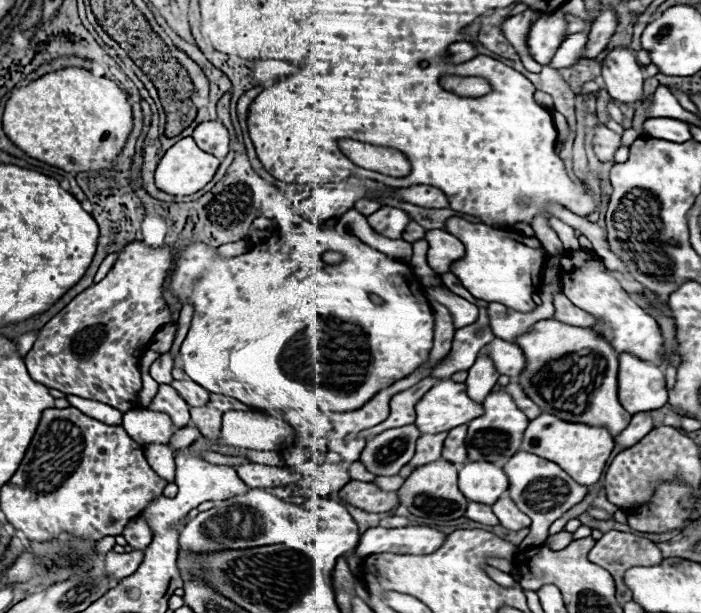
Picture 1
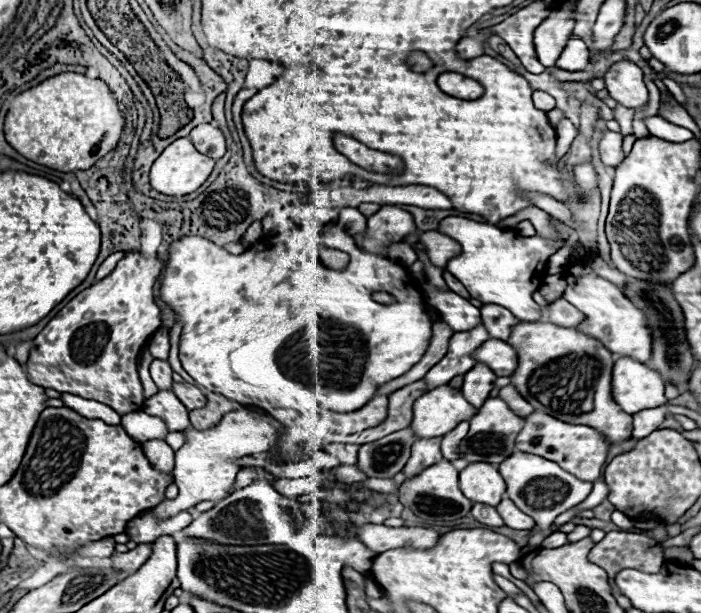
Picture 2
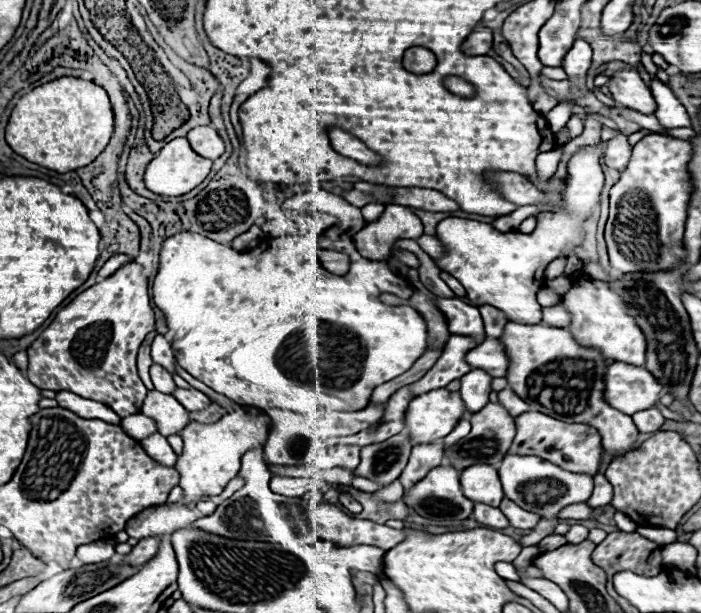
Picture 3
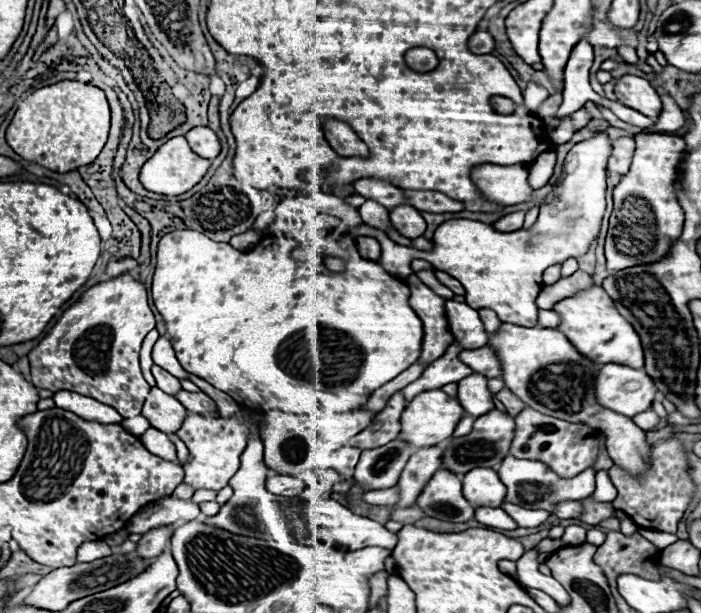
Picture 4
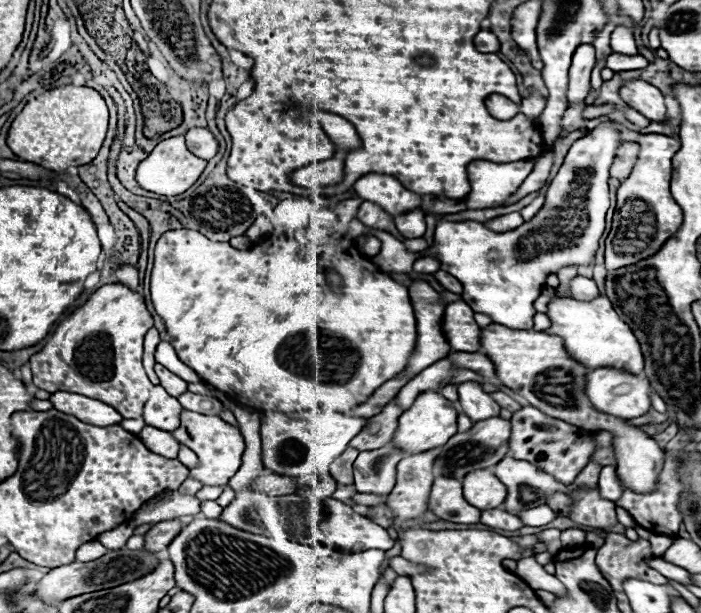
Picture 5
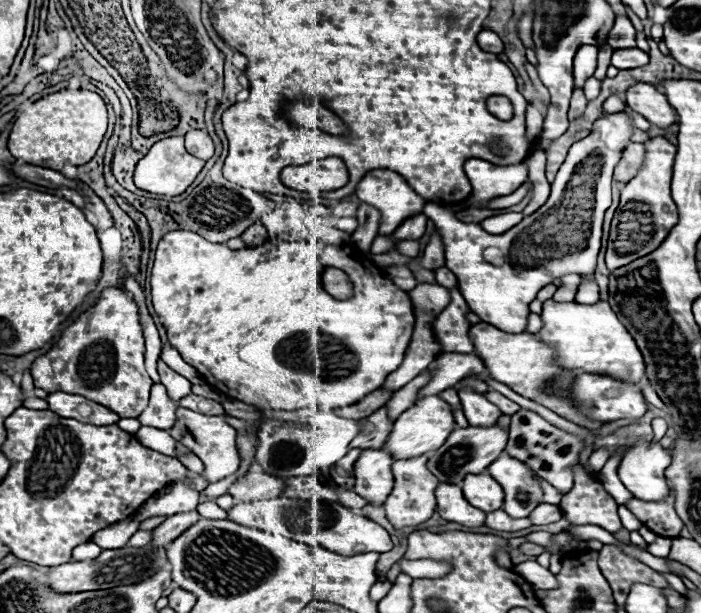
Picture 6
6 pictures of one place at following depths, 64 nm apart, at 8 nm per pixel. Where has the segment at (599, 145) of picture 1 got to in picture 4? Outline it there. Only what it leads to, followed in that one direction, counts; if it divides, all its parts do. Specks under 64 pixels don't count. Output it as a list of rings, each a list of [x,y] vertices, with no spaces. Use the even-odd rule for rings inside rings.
[[[618,138],[618,140],[614,140],[612,156],[610,156],[610,160],[608,160],[608,170],[610,170],[610,172],[616,172],[616,174],[620,174],[620,176],[624,176],[624,174],[630,170],[634,150],[636,150],[634,138]]]

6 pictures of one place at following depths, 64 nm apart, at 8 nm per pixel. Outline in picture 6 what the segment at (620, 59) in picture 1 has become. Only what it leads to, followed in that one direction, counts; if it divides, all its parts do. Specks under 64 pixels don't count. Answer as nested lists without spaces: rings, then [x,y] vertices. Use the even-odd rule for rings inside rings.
[[[638,82],[636,86],[628,88],[626,100],[628,100],[628,106],[634,112],[640,112],[654,126],[668,128],[668,126],[672,126],[676,122],[674,112],[672,112],[672,106],[668,104],[666,94],[662,94],[652,84]]]

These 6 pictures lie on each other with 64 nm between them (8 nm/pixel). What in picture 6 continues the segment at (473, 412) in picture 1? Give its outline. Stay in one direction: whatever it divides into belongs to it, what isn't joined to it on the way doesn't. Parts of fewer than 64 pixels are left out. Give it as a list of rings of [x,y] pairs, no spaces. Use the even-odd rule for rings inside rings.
[[[428,396],[428,398],[422,398],[418,404],[414,404],[412,408],[408,408],[408,412],[404,412],[394,422],[394,428],[392,428],[392,432],[390,432],[384,448],[396,460],[416,458],[420,454],[426,454],[426,452],[432,452],[432,450],[440,448],[446,442],[446,438],[448,438],[448,434],[452,430],[454,430],[452,408],[440,396]]]

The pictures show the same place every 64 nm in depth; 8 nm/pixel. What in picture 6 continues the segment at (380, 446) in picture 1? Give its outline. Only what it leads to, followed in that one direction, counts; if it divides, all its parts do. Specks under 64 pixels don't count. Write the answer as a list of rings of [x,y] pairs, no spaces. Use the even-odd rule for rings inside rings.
[[[364,450],[356,462],[354,492],[368,500],[370,506],[382,506],[388,490],[392,490],[392,462],[394,458],[384,450]]]

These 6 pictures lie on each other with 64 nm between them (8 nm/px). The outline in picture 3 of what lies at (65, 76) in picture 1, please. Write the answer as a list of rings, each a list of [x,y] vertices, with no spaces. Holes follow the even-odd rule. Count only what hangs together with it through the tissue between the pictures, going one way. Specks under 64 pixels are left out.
[[[62,76],[26,94],[6,126],[6,142],[26,160],[56,172],[72,172],[88,166],[110,142],[114,114],[104,88],[80,78]]]

